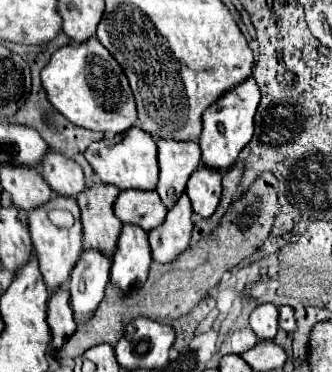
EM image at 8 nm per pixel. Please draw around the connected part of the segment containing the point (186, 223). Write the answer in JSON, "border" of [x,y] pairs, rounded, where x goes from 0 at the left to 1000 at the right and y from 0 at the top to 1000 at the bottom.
{"border":[[[548,522],[506,565],[500,591],[446,629],[452,661],[458,661],[458,694],[470,704],[518,704],[542,677],[554,677],[572,661],[578,634],[578,548],[566,522]]]}

